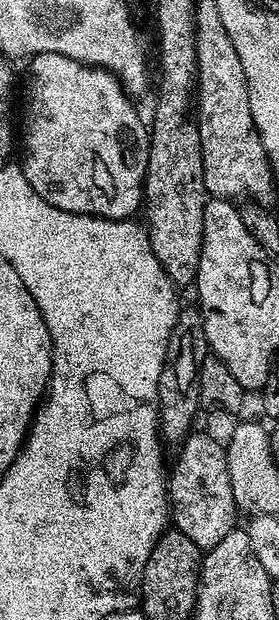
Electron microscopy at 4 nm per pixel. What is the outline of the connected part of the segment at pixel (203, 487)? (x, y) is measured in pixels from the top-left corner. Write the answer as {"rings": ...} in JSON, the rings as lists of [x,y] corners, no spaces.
{"rings":[[[199,431],[190,433],[180,448],[168,477],[170,517],[175,528],[189,536],[201,551],[207,551],[217,546],[237,524],[227,448],[222,441]]]}

